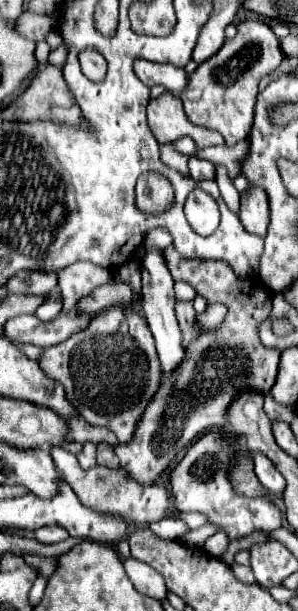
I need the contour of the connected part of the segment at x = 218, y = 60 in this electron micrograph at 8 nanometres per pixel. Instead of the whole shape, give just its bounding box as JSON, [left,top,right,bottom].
[180,21,282,145]

